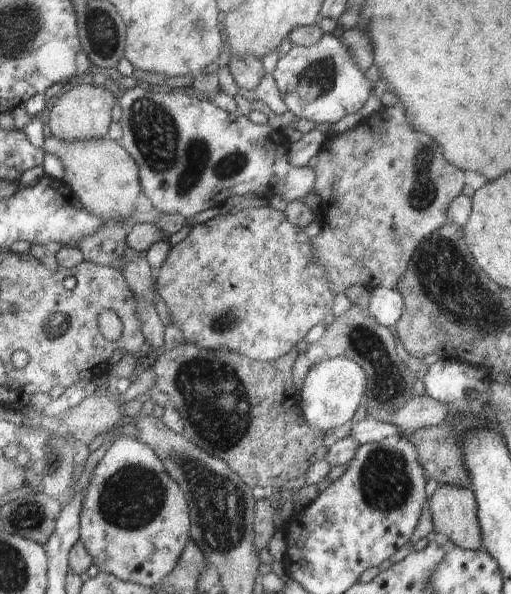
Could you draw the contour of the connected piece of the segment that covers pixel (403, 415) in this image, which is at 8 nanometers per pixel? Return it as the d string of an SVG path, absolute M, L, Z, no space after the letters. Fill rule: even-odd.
M413 395L401 408L391 412L391 416L382 422L395 424L405 434L413 433L423 427L437 426L447 419L447 406L435 402L431 396Z

